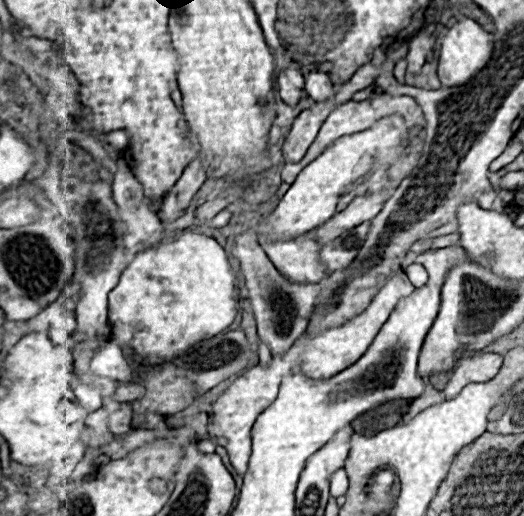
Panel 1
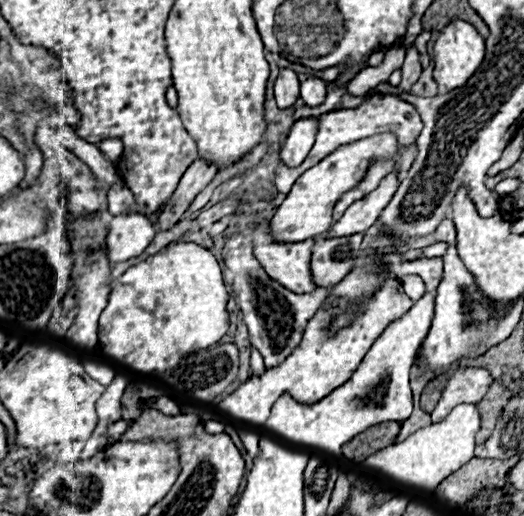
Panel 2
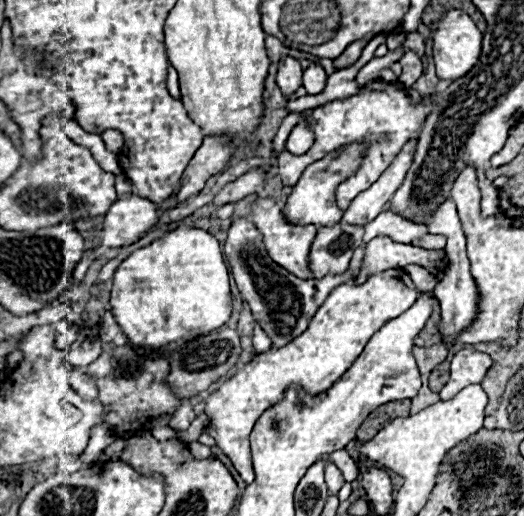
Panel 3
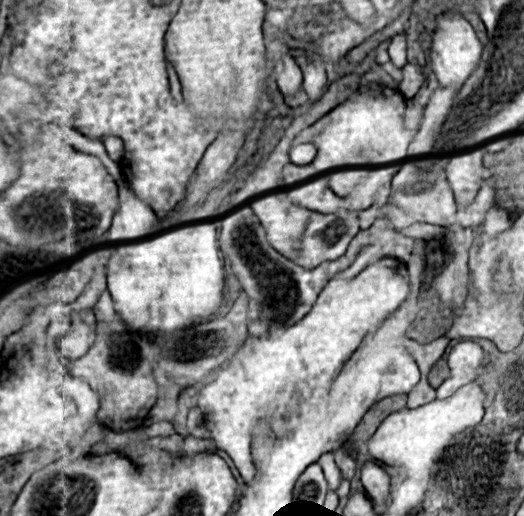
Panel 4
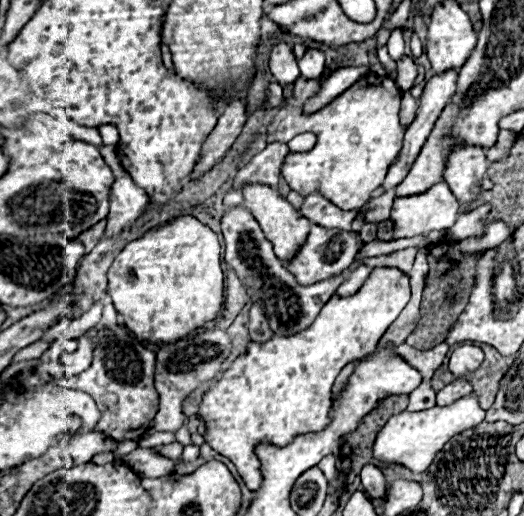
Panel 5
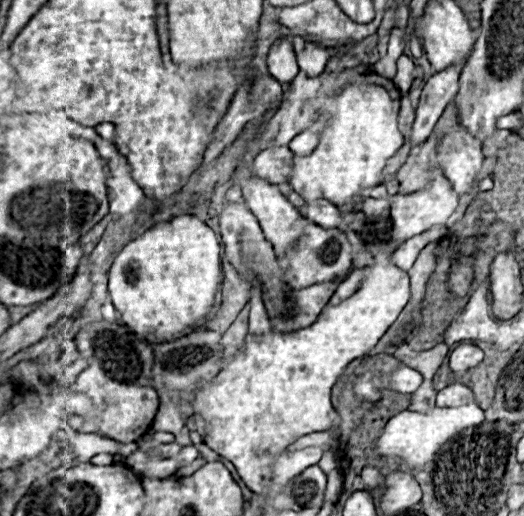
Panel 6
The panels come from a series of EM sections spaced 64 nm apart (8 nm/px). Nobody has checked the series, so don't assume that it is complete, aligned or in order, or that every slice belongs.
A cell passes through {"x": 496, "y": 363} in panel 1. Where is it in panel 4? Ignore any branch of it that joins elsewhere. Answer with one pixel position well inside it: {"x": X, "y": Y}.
{"x": 466, "y": 358}

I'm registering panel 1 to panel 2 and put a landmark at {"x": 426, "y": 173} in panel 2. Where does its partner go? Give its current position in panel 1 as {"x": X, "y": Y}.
{"x": 429, "y": 166}

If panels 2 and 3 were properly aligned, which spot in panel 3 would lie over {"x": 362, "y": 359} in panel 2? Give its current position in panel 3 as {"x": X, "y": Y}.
{"x": 369, "y": 343}

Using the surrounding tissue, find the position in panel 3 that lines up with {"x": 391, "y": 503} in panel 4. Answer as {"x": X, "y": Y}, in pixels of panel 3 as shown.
{"x": 392, "y": 505}

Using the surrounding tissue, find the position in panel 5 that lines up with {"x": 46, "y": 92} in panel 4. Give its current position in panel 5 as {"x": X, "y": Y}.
{"x": 43, "y": 83}

